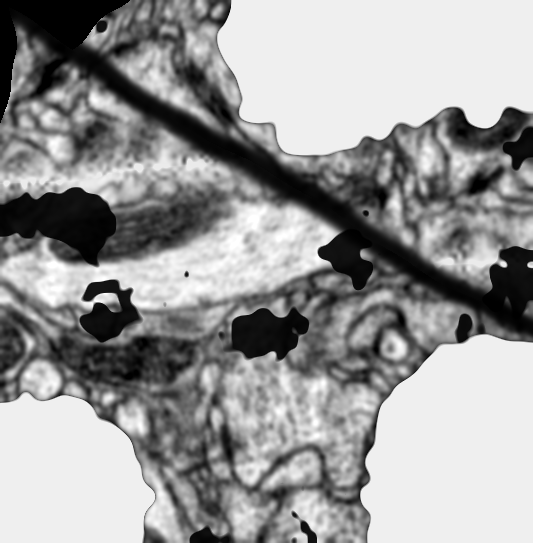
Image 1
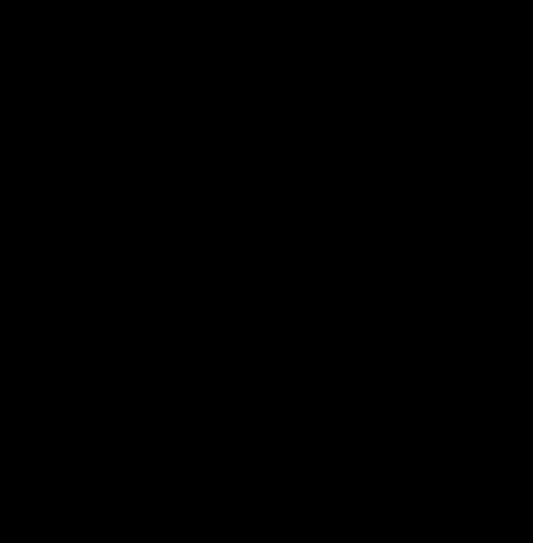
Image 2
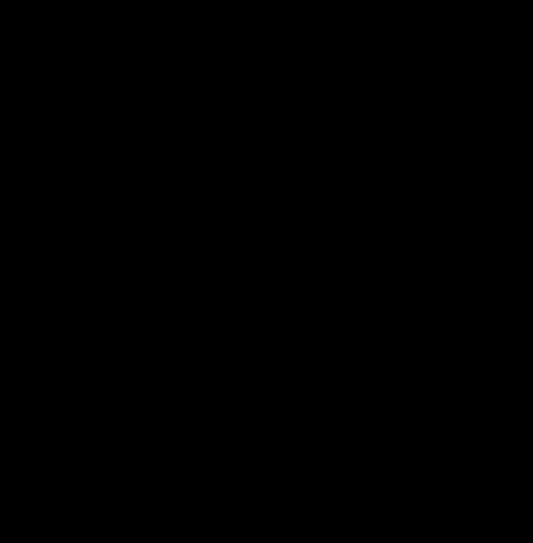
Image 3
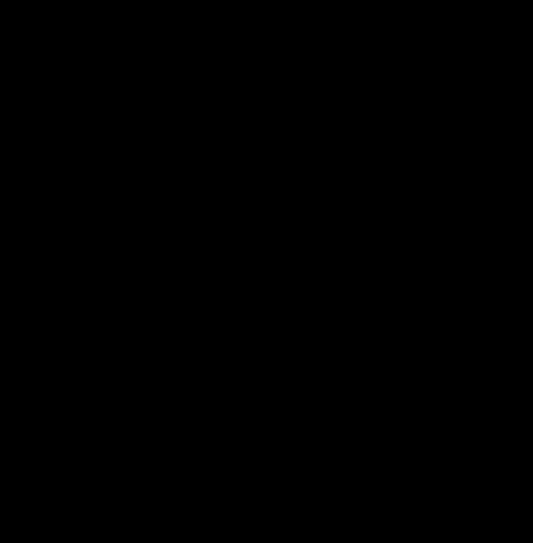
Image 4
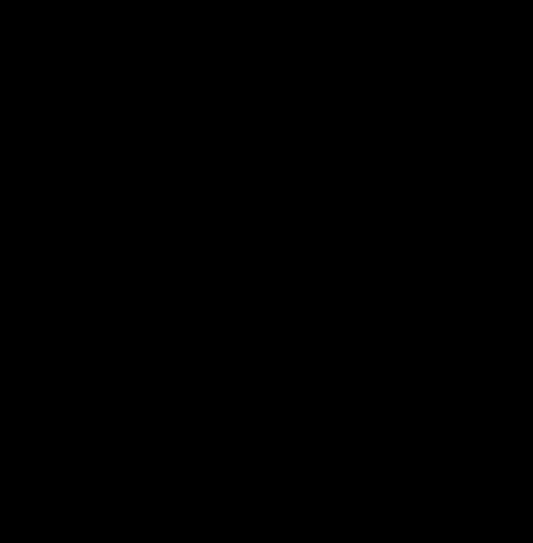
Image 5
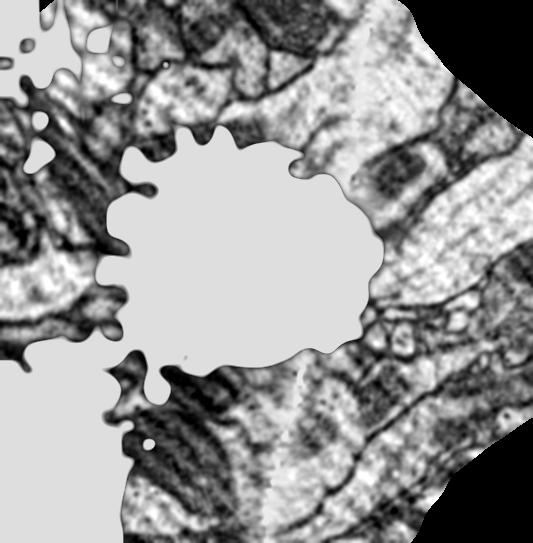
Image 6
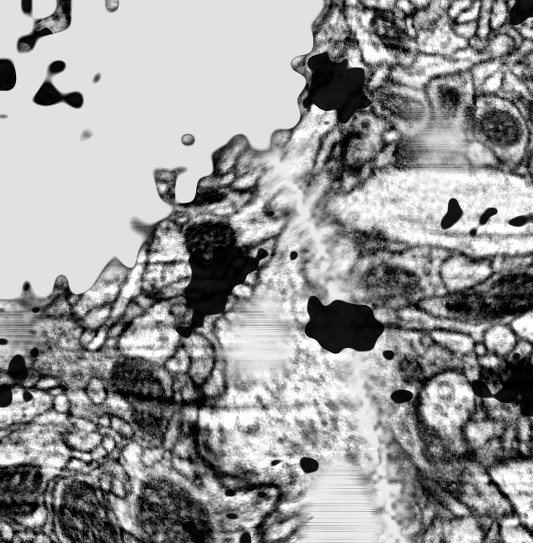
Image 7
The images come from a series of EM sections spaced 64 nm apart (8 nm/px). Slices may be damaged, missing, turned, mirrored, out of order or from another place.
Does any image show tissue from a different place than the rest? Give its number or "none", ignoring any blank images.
6

